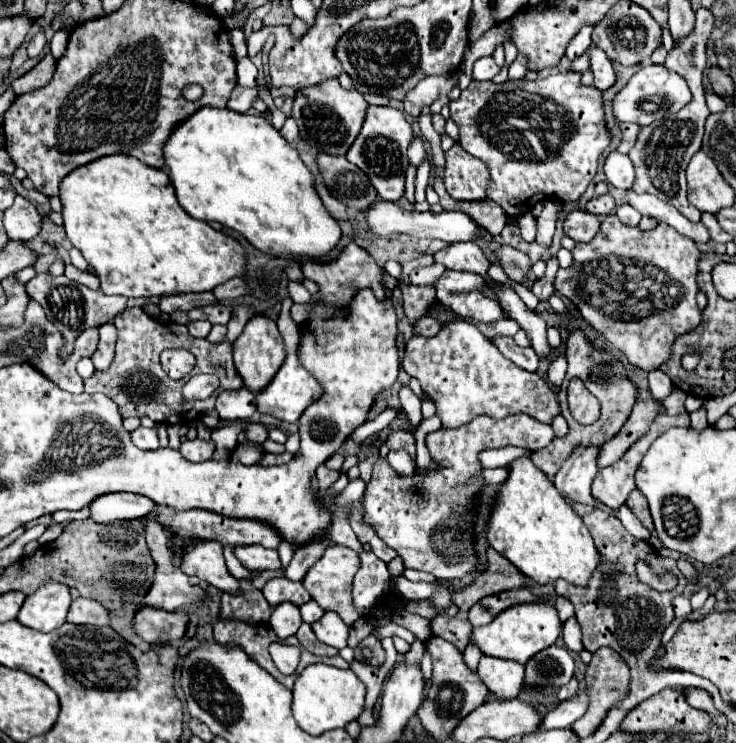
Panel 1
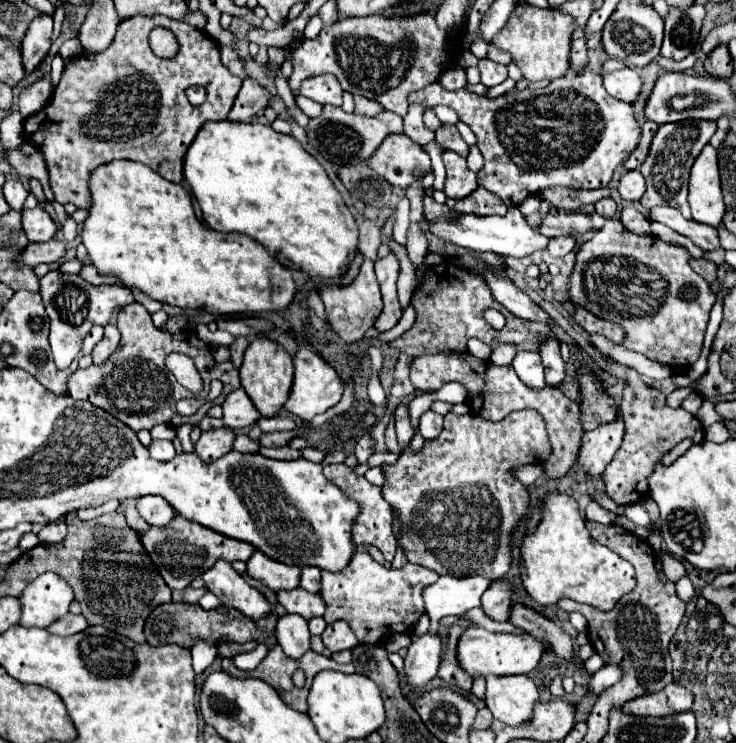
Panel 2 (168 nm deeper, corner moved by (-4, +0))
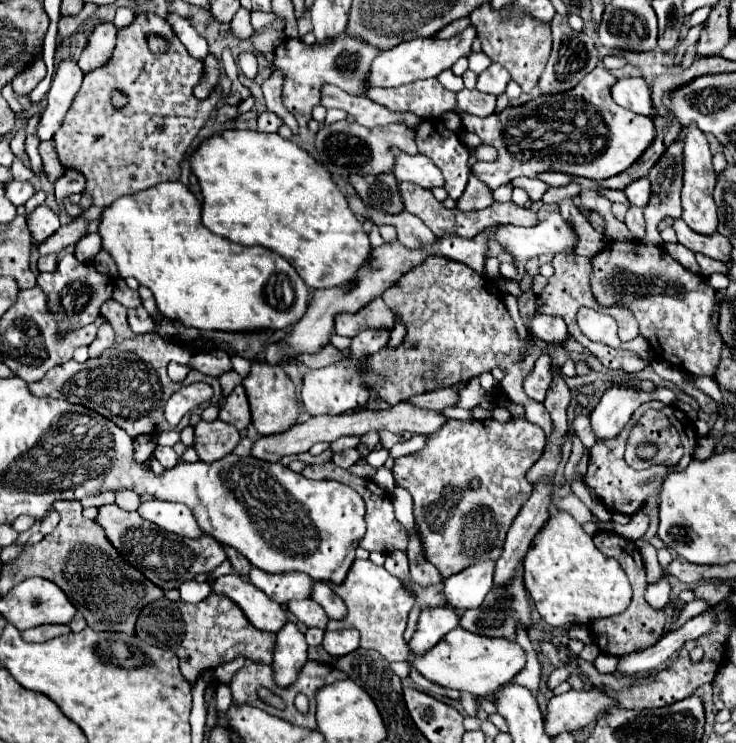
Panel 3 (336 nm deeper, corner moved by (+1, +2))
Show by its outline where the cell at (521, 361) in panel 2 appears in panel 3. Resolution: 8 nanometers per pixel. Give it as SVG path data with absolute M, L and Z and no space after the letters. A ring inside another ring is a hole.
M541 355L541 357L537 359L533 371L523 379L523 389L525 389L525 393L527 393L531 399L539 401L539 403L543 403L545 391L547 391L547 387L549 387L549 383L551 383L549 363L551 363L551 357L549 357L549 355Z

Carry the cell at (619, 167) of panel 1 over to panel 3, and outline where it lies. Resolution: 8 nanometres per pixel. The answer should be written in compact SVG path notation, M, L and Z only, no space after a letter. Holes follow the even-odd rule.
M641 177L641 179L635 179L633 183L629 183L623 193L627 195L629 203L631 205L637 205L637 207L645 207L647 201L649 201L649 179L647 177Z

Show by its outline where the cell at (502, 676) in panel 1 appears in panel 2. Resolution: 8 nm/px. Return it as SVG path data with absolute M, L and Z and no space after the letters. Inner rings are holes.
M528 675L488 677L486 707L494 719L518 727L532 721L532 709L538 703L538 689Z

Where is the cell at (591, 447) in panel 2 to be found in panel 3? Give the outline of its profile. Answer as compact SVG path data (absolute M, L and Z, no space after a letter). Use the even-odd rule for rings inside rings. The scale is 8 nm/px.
M611 385L611 389L605 391L605 395L601 397L601 401L591 413L591 425L593 425L597 441L617 437L619 431L631 419L633 411L651 399L663 401L665 405L673 405L677 397L671 389L665 389L665 387L657 387L657 391L645 393L633 387L625 387L625 385L621 387Z

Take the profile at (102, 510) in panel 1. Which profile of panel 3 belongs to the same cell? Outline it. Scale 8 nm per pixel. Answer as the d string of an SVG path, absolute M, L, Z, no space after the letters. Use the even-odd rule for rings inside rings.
M145 501L139 505L139 515L157 527L177 533L181 537L199 537L203 531L197 527L197 521L193 513L181 505L181 503L169 503L169 501Z

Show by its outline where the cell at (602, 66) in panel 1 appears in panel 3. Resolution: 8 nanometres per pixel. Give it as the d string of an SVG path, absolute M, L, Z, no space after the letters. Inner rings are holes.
M621 77L617 83L611 87L611 95L617 105L631 109L635 113L653 117L653 105L651 105L651 95L649 87L643 77Z

